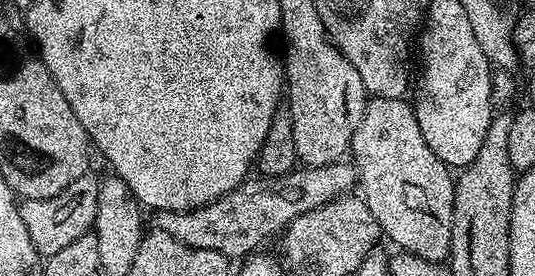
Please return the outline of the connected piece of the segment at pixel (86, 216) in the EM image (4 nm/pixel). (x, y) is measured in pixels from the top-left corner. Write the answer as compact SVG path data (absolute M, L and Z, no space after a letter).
M86 172L70 184L58 196L50 196L46 200L24 200L19 203L22 224L26 224L26 232L30 232L30 244L40 253L41 259L47 260L54 252L62 252L74 244L83 234L89 233L95 227L98 212L98 188L100 178Z

